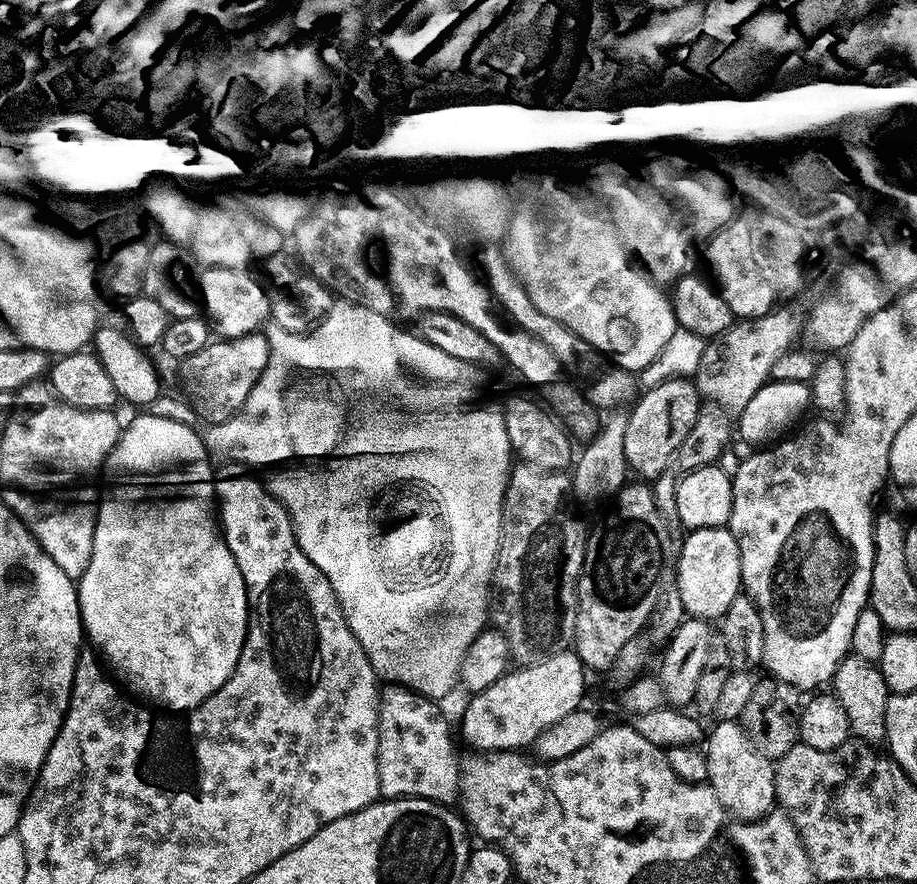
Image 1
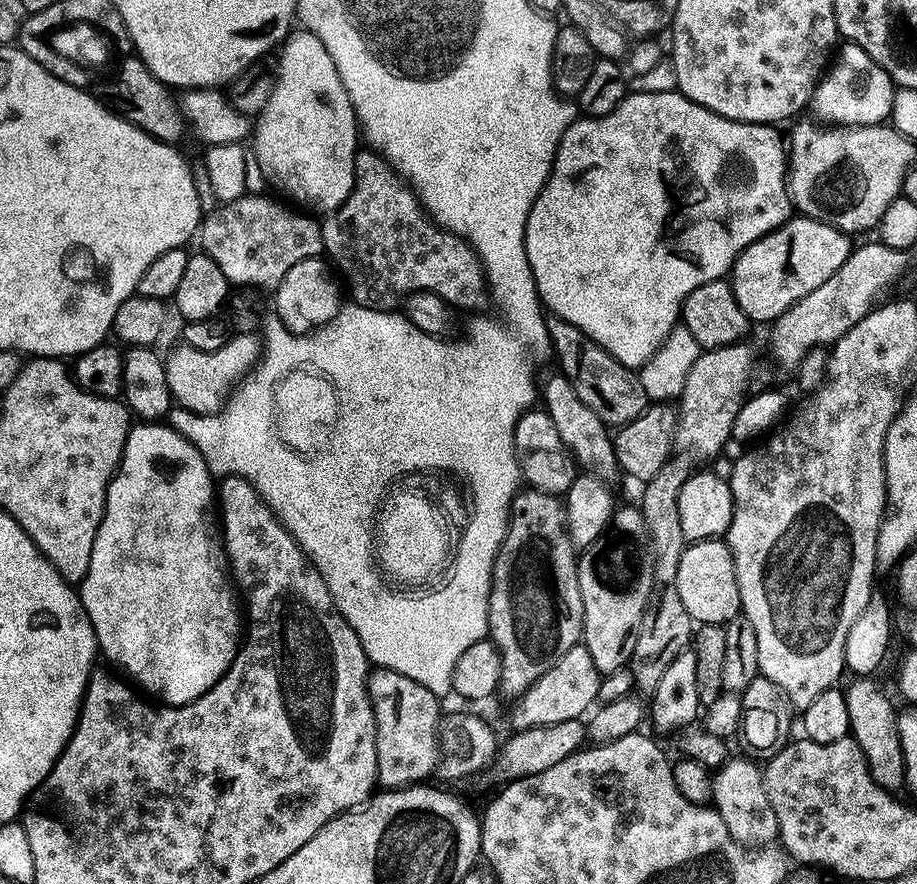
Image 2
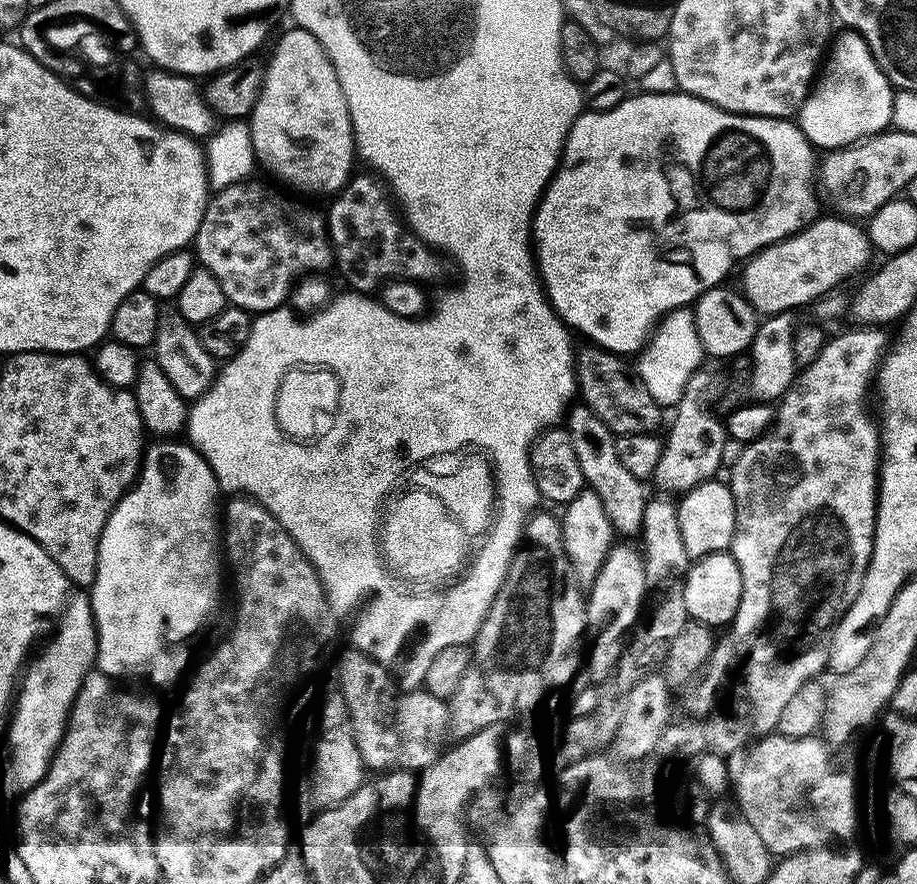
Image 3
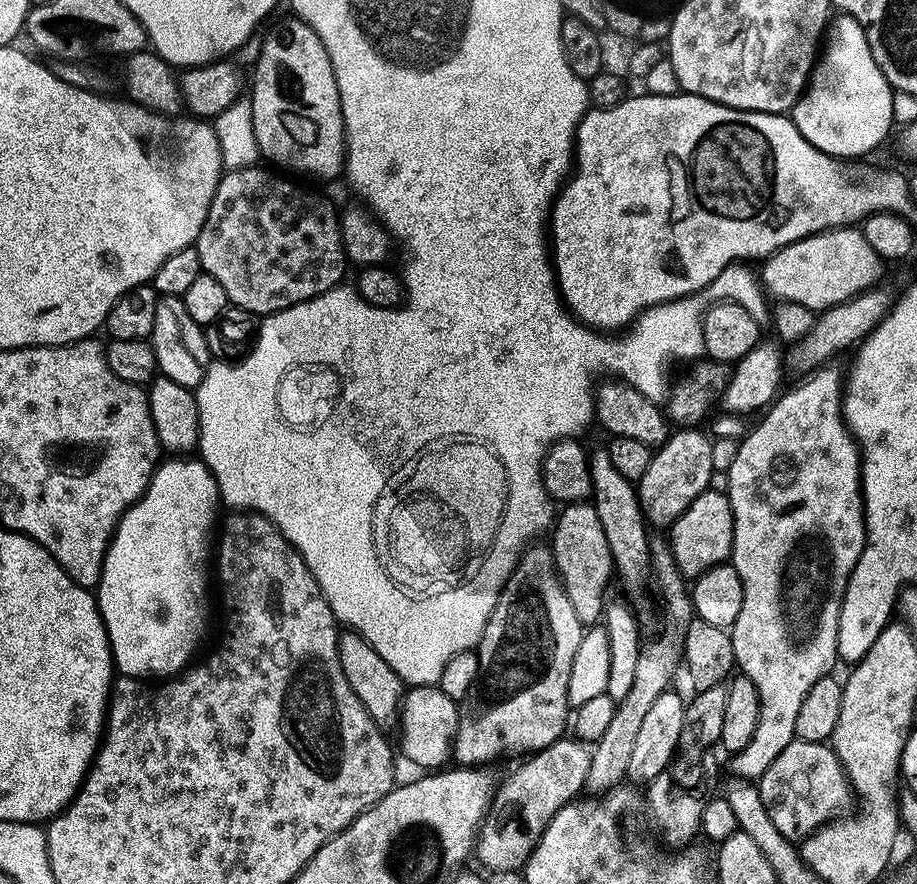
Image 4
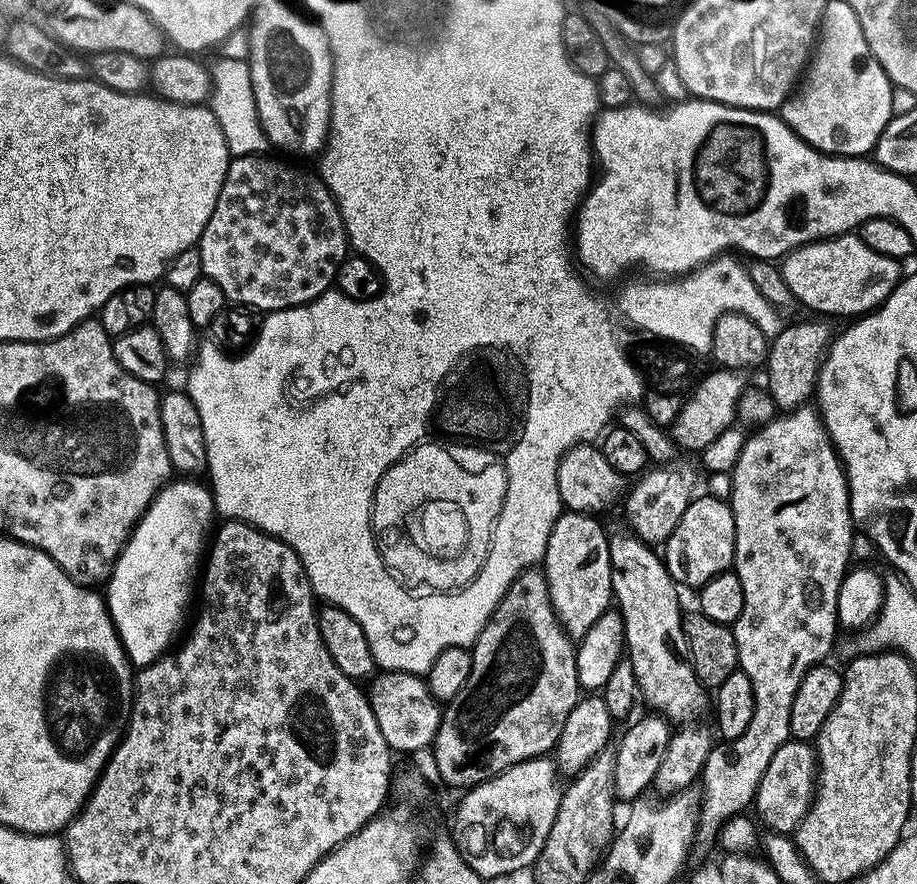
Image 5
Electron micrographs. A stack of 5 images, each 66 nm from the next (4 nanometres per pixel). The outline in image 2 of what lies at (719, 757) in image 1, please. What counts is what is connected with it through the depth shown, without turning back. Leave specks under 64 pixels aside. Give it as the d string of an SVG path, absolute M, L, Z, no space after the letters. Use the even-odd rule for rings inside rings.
M729 758L720 765L712 782L712 799L722 822L726 822L726 830L739 844L751 846L759 840L768 840L777 835L774 810L770 806L770 798L764 785L764 774L761 765L751 764L748 760Z

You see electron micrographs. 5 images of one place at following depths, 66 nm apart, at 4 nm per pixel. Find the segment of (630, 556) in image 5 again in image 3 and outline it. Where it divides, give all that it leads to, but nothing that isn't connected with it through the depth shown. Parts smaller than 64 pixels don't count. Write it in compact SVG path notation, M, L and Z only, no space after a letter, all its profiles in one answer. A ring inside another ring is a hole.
M585 406L569 407L566 413L566 429L569 441L573 446L578 465L582 468L585 485L598 498L602 498L602 510L606 510L606 518L610 518L613 533L624 538L636 538L640 535L642 514L648 505L650 492L647 492L645 481L634 478L629 474L618 459L616 436L606 424ZM568 420L568 423L567 423Z

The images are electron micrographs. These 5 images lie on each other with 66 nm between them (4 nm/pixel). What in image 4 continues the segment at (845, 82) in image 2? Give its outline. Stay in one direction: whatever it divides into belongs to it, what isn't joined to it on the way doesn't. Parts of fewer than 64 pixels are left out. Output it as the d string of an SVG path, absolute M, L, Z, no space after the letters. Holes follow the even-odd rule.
M837 15L826 29L826 43L819 53L800 101L791 110L794 126L827 156L849 158L872 152L894 128L894 89L882 74L870 50L868 35L852 16Z

